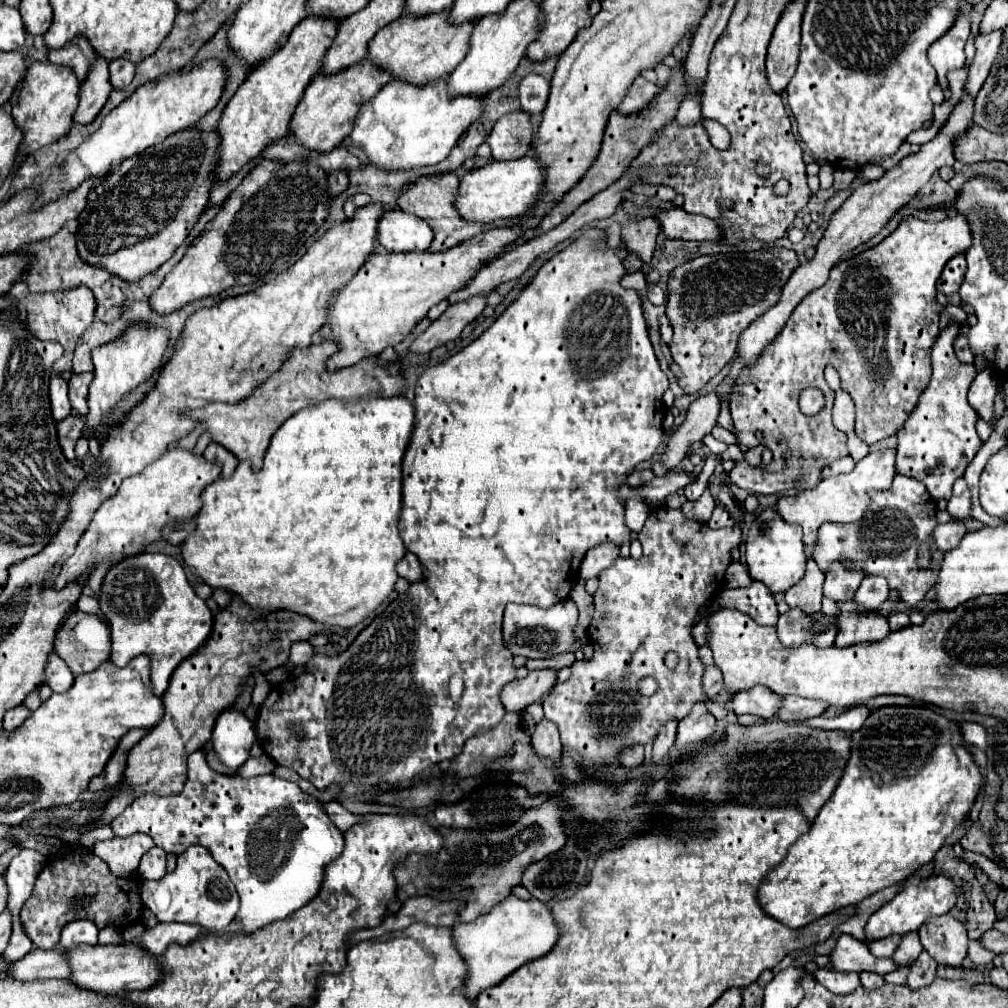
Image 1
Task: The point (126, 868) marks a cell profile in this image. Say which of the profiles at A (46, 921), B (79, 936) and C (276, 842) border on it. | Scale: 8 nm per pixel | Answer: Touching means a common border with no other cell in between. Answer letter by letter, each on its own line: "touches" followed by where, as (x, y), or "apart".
A: touches (110, 870)
B: apart
C: touches (137, 833)

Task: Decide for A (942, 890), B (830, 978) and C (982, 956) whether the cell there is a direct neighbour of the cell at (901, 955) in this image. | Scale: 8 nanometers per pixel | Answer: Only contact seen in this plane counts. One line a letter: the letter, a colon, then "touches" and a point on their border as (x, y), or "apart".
A: touches (909, 931)
B: apart
C: apart

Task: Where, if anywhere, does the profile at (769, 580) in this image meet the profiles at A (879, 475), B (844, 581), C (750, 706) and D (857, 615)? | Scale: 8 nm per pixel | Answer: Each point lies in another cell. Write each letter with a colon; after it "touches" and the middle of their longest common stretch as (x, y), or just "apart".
A: touches (792, 523)
B: apart
C: apart
D: apart

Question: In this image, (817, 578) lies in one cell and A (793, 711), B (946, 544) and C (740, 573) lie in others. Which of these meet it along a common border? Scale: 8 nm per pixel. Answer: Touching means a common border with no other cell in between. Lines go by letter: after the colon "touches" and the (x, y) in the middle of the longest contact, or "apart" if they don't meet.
A: apart
B: apart
C: apart

